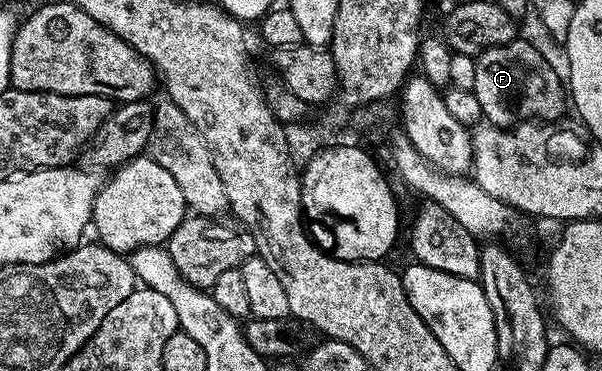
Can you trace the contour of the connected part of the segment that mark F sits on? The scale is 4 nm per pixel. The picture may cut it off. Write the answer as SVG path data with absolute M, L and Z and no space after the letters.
M516 37L511 43L483 51L475 59L475 90L477 102L483 110L482 118L492 127L504 129L514 127L517 123L528 121L559 121L563 115L563 99L565 103L565 83L551 63L531 43L522 43Z

